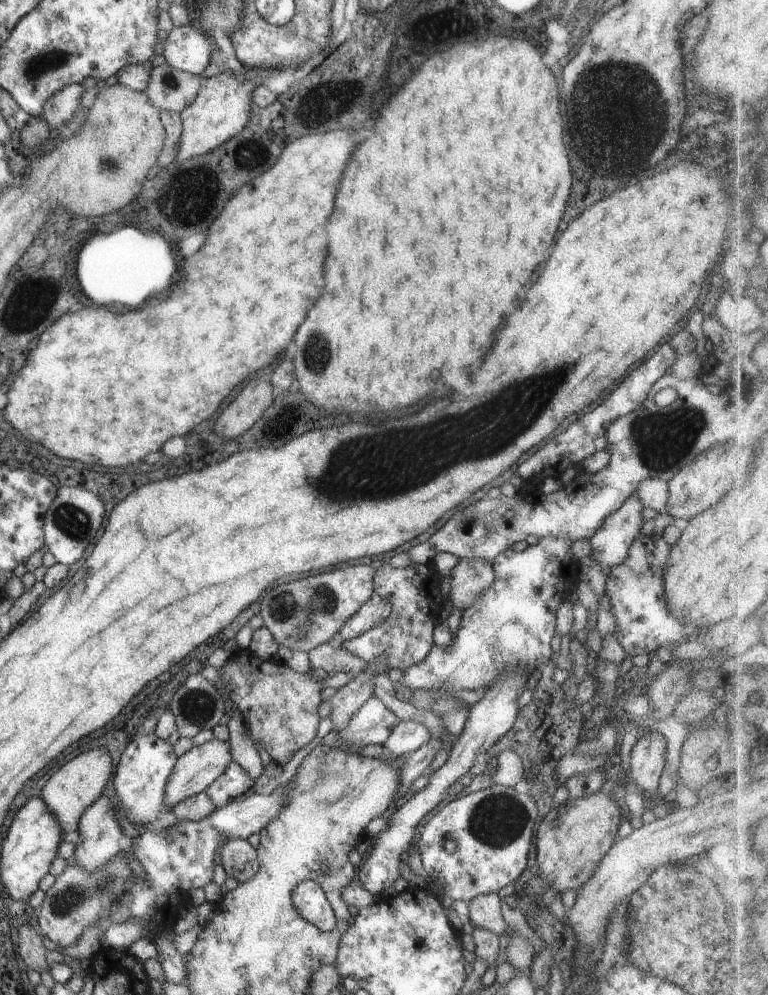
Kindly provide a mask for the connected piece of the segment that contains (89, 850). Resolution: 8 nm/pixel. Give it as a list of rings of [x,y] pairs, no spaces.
[[[101,795],[86,810],[79,818],[77,831],[79,839],[75,846],[75,856],[72,862],[80,865],[86,872],[92,874],[96,869],[99,869],[103,864],[106,864],[116,853],[120,852],[125,840],[122,834],[122,828],[114,815],[114,809],[117,808],[112,798]]]

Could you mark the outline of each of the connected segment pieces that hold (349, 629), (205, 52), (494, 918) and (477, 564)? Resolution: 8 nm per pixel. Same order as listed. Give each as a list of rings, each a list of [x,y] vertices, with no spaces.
[[[374,593],[360,608],[353,614],[338,632],[338,638],[342,641],[356,638],[367,630],[382,624],[392,612],[390,601],[380,598]]]
[[[195,24],[174,27],[159,52],[175,69],[200,75],[210,64],[210,40]]]
[[[498,893],[476,895],[467,905],[472,924],[495,932],[502,940],[506,937],[509,926],[504,920]]]
[[[460,559],[451,570],[450,592],[447,597],[451,604],[461,611],[467,609],[485,590],[493,585],[495,572],[491,561],[486,559]]]

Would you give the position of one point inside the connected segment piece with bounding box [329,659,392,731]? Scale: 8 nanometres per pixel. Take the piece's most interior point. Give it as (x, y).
(348, 699)

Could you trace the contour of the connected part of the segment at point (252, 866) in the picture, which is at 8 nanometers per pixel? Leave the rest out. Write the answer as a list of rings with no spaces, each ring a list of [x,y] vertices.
[[[230,839],[219,847],[219,852],[228,878],[235,878],[239,884],[249,881],[260,868],[257,850],[247,839]]]

